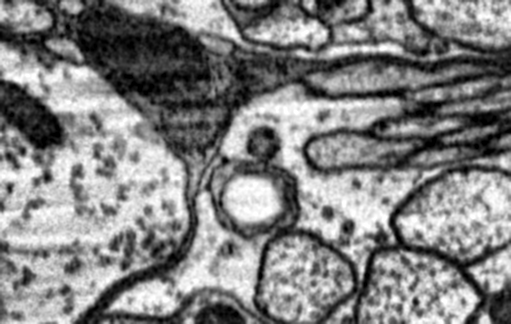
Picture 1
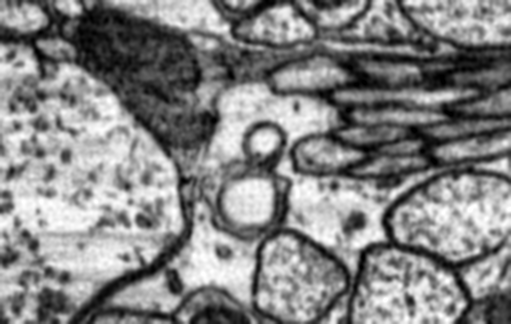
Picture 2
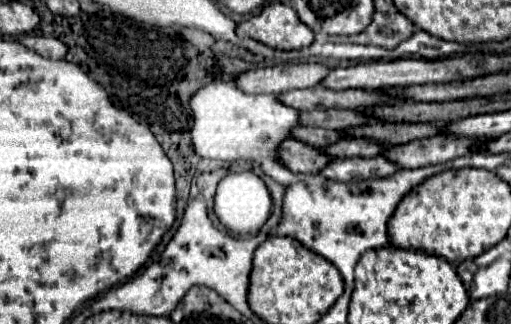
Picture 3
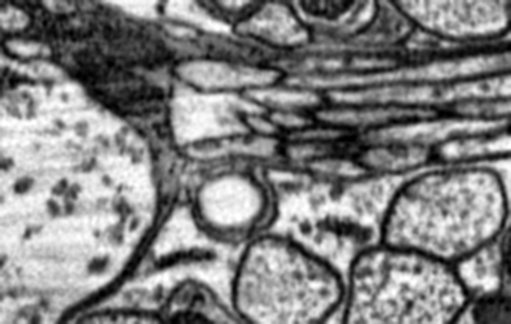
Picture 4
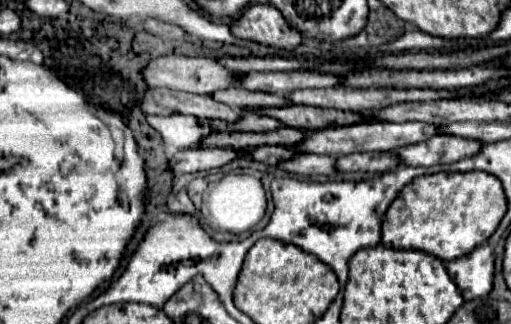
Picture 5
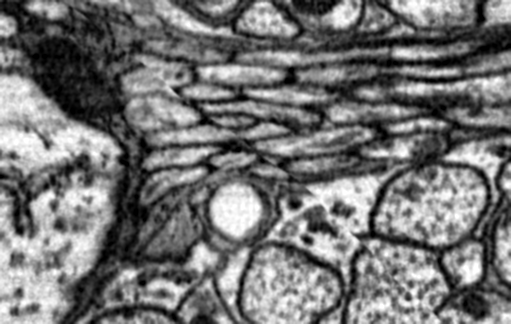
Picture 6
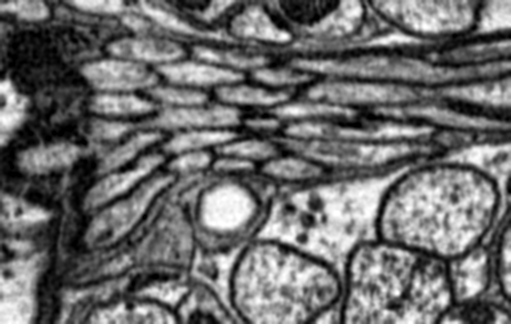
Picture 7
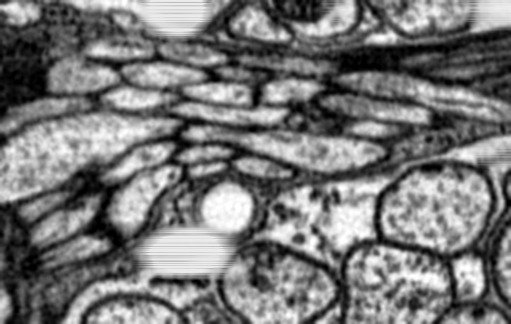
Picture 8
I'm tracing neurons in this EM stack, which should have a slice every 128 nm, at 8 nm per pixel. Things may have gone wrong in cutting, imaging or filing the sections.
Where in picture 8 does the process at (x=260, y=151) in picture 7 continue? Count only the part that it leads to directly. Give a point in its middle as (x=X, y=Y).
(x=191, y=155)

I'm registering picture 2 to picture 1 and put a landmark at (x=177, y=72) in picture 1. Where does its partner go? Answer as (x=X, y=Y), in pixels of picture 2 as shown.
(x=175, y=74)

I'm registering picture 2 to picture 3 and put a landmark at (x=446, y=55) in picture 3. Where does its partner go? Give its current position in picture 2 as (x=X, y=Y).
(x=445, y=56)

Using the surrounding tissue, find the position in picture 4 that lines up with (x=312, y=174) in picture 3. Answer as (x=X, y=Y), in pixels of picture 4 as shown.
(x=310, y=172)

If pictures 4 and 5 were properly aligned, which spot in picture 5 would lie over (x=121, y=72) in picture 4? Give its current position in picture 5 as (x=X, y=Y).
(x=122, y=73)

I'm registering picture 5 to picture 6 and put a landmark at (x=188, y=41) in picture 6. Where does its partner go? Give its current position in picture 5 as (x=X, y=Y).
(x=187, y=43)

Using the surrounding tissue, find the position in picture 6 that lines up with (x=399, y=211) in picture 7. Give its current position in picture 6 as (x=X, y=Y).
(x=390, y=204)

